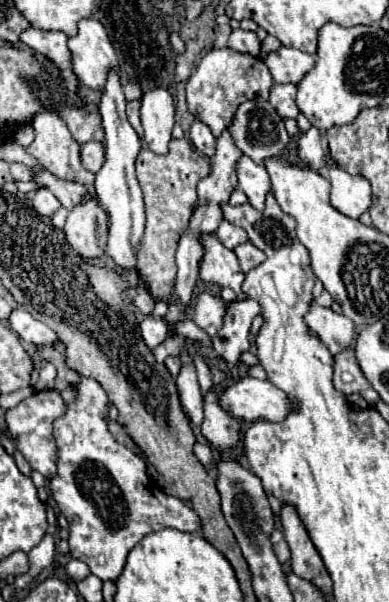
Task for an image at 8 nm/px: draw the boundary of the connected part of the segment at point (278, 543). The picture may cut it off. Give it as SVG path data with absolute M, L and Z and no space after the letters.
M274 530L272 532L272 546L274 546L274 552L278 556L278 560L284 564L286 560L290 560L290 548L286 544L286 538L280 530Z

